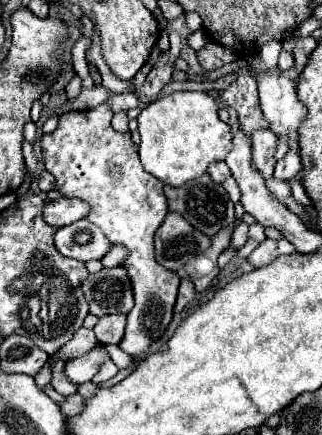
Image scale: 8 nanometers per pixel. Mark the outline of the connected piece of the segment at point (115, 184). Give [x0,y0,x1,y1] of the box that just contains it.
[41,103,181,357]

